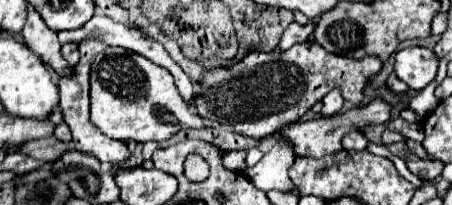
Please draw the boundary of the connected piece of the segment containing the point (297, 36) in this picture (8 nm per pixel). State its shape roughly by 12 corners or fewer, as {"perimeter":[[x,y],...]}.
{"perimeter":[[292,22],[286,28],[280,50],[306,42],[316,24],[300,26]]}

